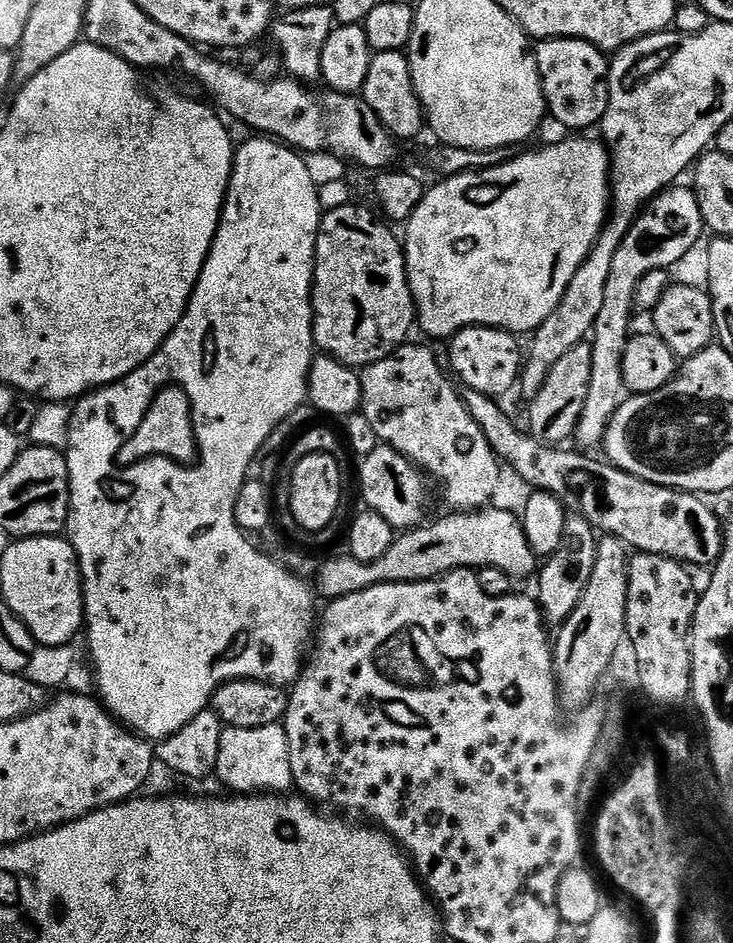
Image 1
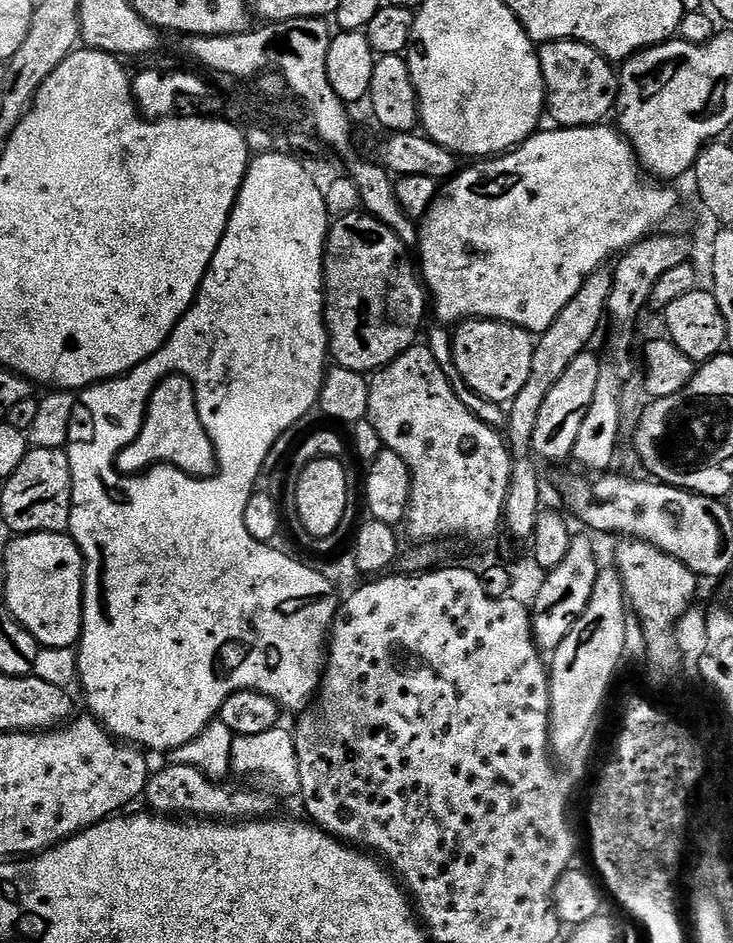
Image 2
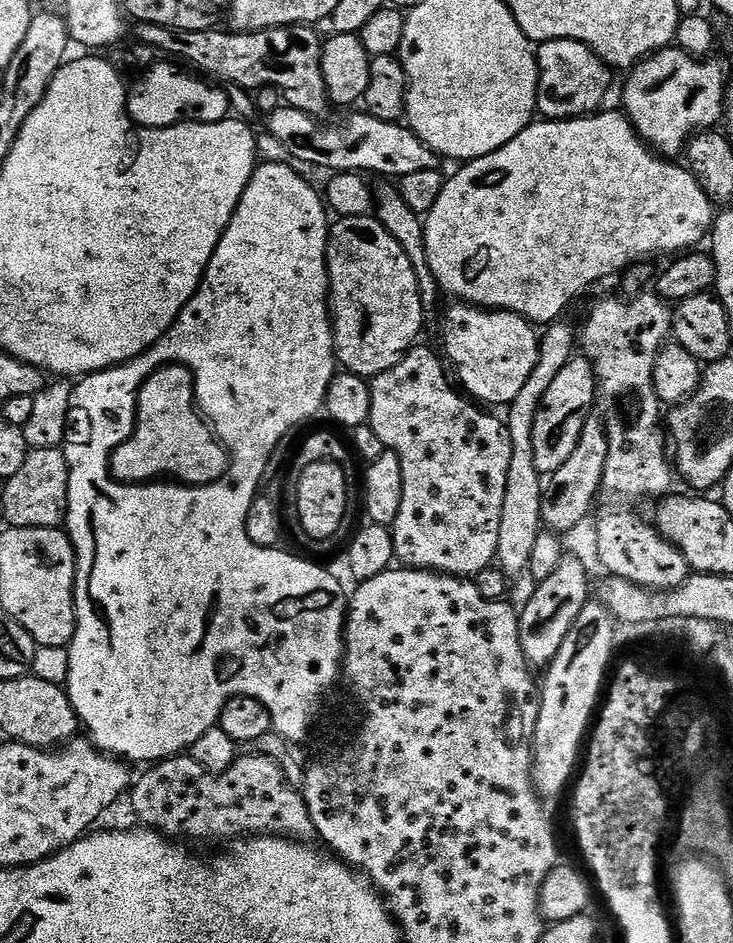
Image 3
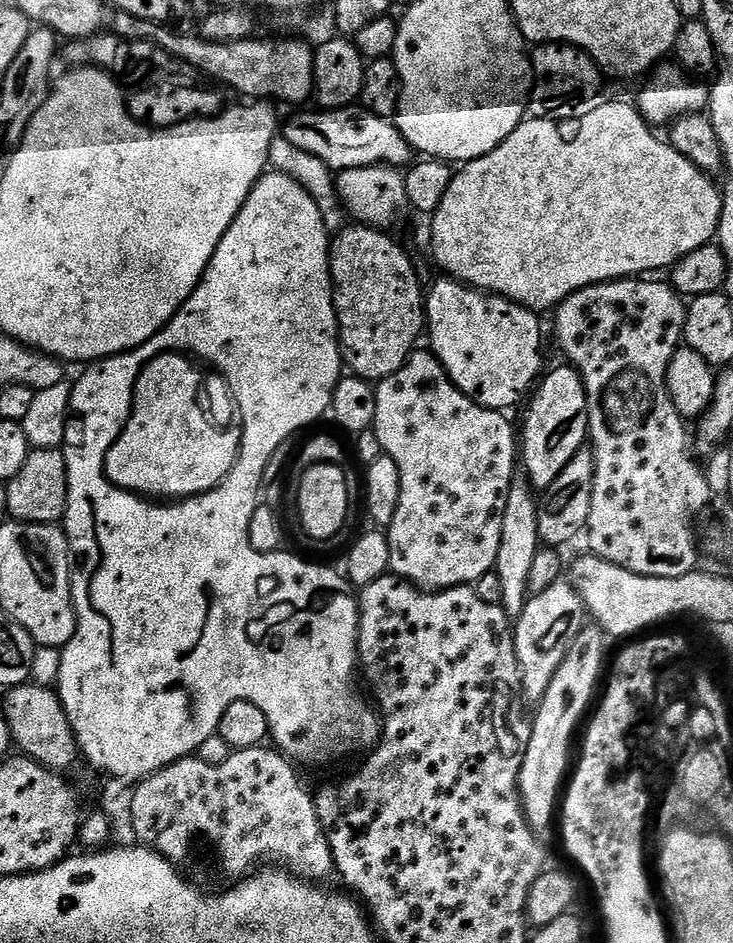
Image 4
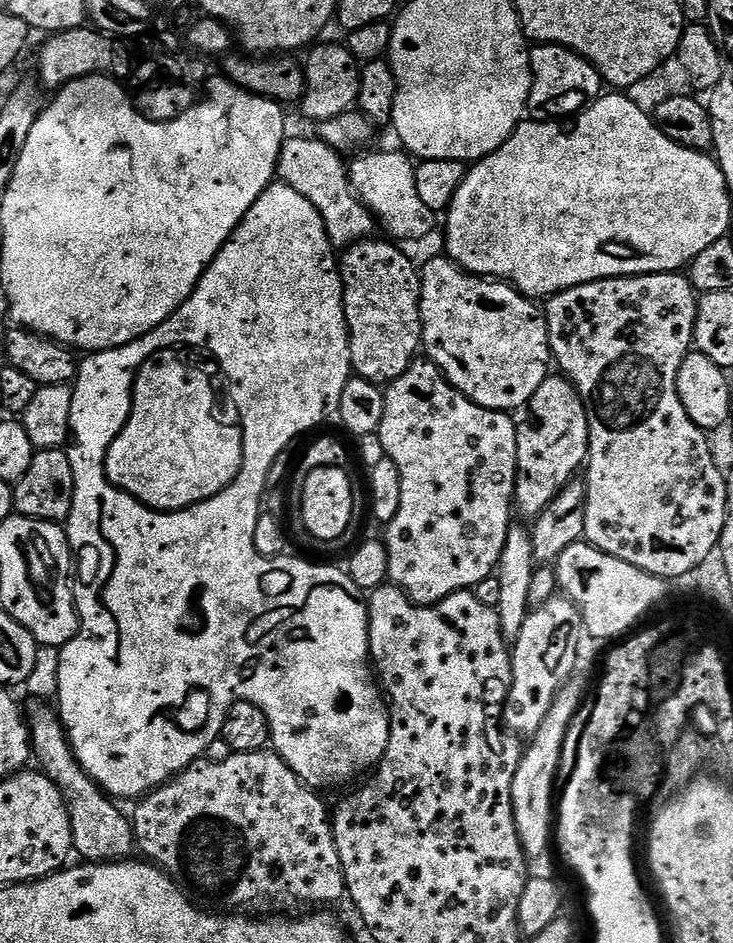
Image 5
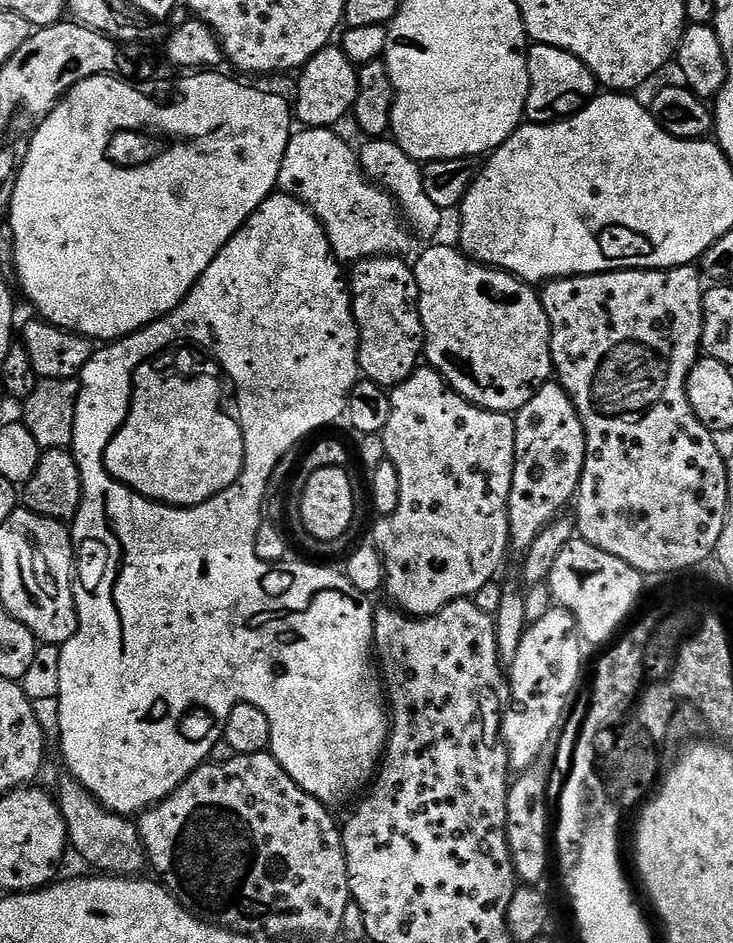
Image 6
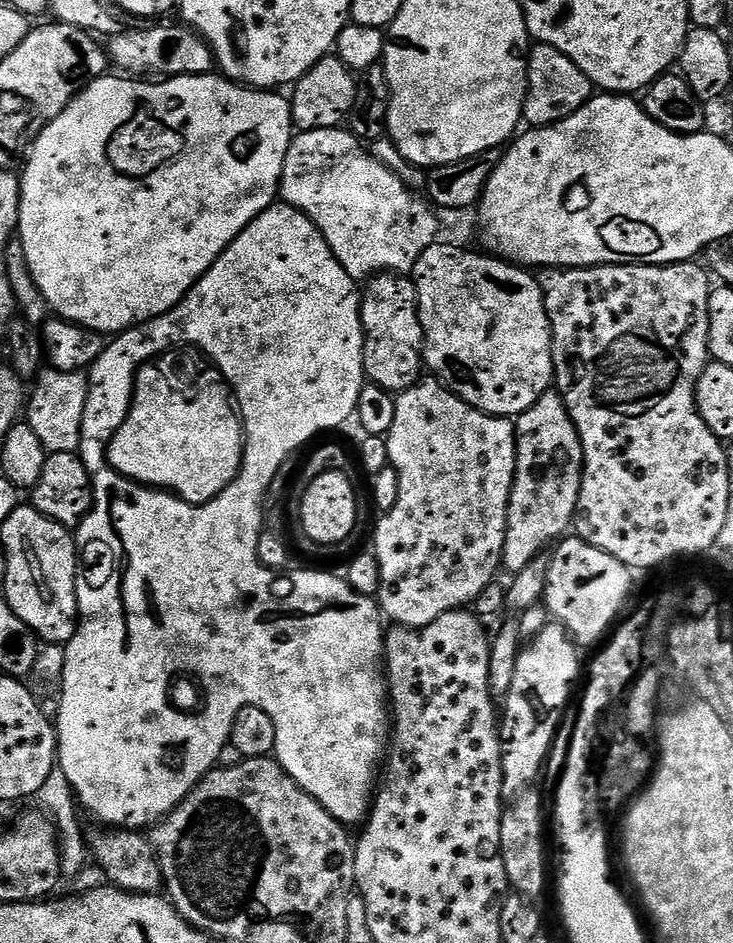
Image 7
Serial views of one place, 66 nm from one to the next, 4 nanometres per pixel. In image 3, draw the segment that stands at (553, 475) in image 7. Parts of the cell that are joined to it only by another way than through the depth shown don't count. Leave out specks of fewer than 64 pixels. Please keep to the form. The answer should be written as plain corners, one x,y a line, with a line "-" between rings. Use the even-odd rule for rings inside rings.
583,354
573,355
562,370
550,382
550,390
542,398
542,402
536,411
534,418
534,434
532,445
534,446
534,466
541,474
556,472
566,458
573,453
578,444
579,434
585,424
584,411
593,407
596,398
597,386
596,372
592,369
592,362

